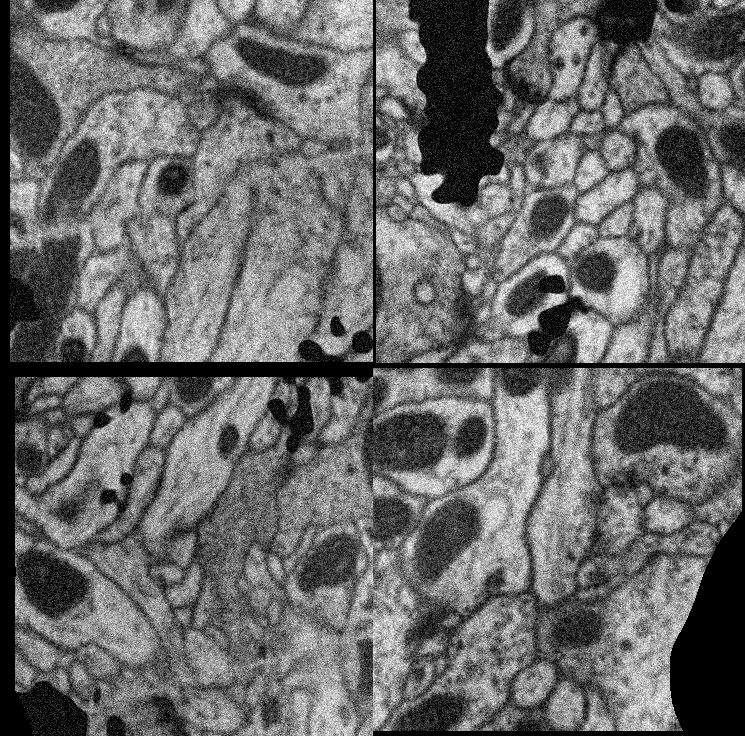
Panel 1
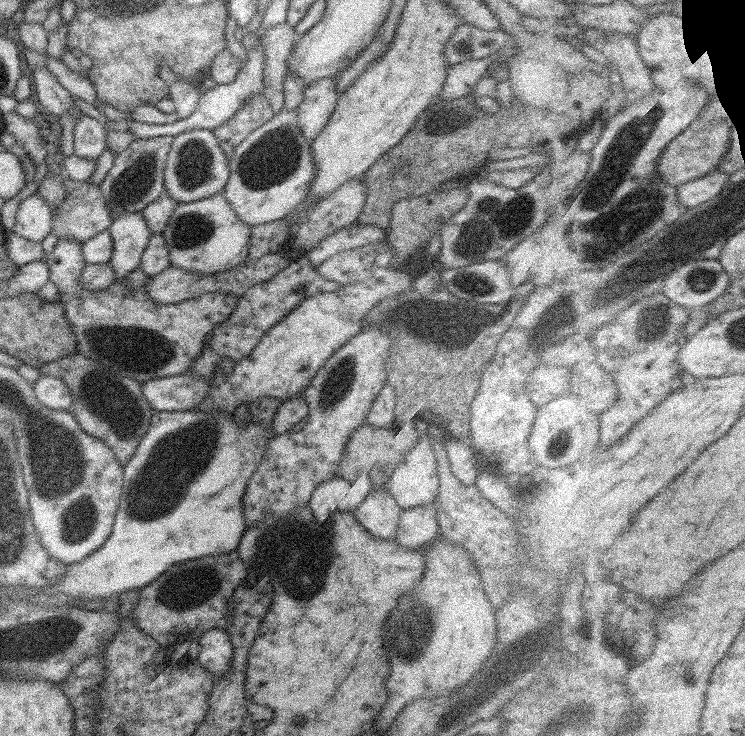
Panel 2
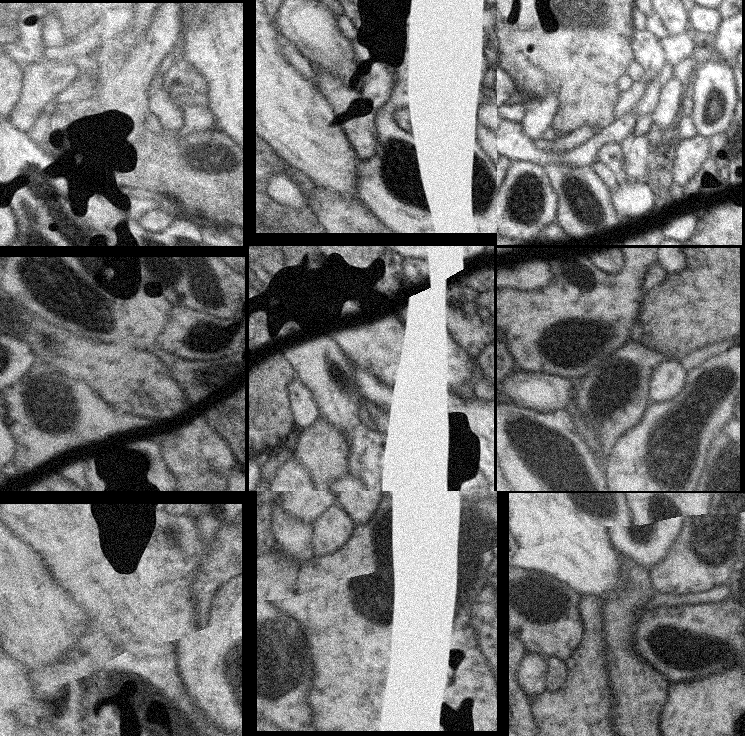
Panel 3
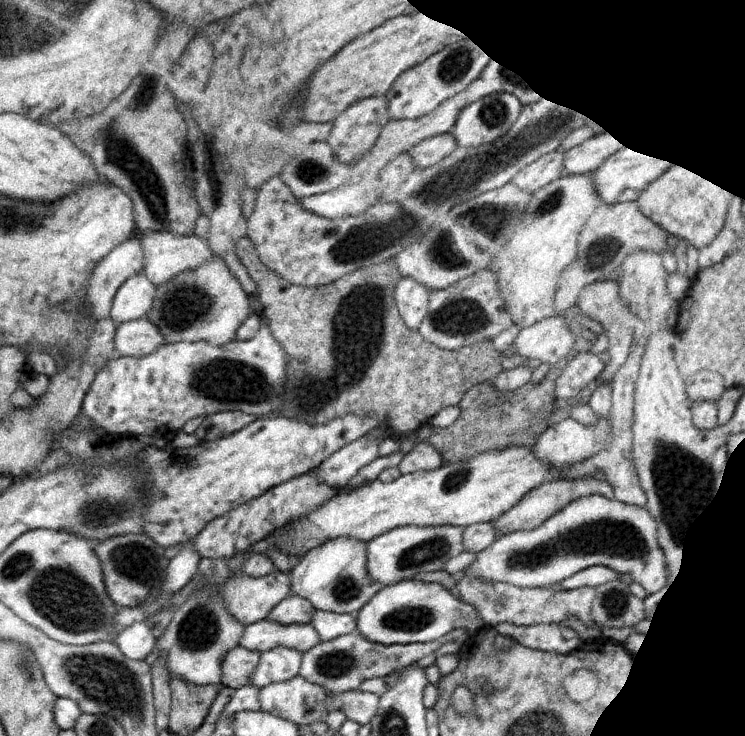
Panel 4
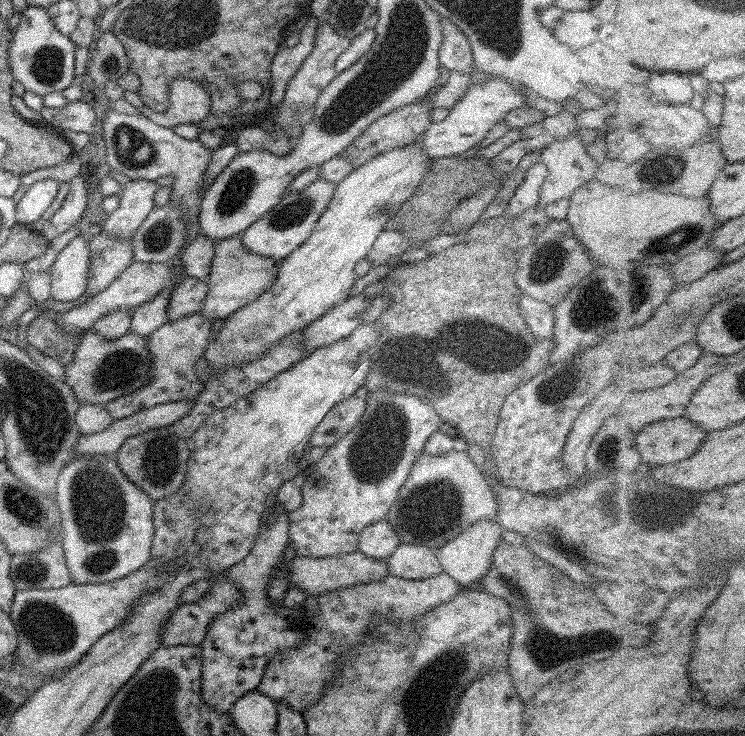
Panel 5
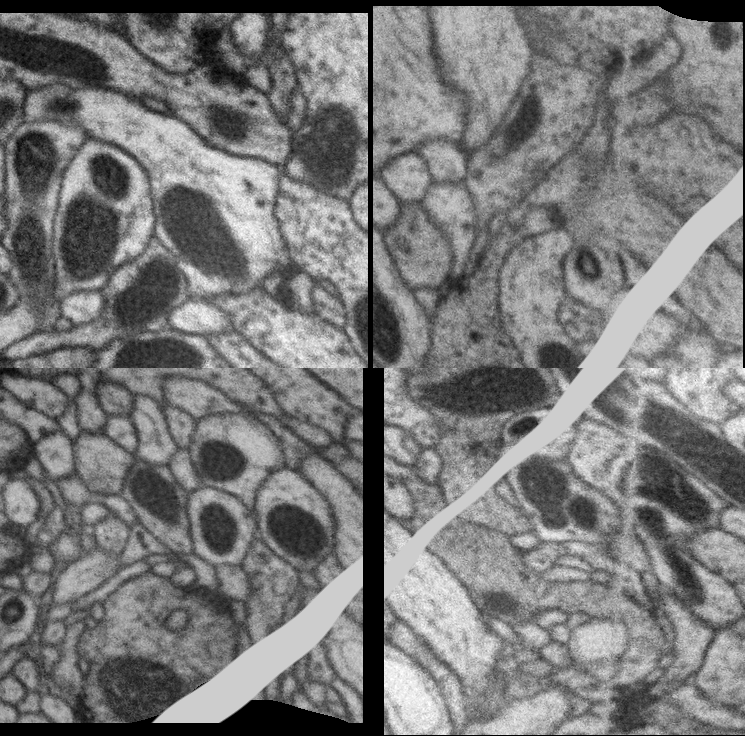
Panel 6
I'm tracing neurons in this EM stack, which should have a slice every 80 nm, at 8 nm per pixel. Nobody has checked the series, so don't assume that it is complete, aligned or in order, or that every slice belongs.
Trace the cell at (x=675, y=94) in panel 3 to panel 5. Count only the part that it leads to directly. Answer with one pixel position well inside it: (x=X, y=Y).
(x=134, y=146)

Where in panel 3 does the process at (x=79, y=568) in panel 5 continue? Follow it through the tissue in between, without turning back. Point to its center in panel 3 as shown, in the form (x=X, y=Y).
(x=651, y=476)

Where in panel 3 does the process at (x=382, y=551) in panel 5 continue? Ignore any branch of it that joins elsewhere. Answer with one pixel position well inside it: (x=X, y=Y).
(x=360, y=494)

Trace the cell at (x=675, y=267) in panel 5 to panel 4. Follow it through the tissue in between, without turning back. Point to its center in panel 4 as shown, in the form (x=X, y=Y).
(x=550, y=165)

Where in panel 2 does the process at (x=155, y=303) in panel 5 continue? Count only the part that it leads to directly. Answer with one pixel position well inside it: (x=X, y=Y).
(x=130, y=233)

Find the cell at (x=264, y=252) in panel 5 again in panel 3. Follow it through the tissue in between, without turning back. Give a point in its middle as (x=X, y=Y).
(x=412, y=190)

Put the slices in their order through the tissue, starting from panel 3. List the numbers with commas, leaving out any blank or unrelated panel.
3, 2, 6, 1, 4, 5

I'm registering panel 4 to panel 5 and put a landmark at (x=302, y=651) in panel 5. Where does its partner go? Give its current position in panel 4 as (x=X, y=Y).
(x=0, y=352)

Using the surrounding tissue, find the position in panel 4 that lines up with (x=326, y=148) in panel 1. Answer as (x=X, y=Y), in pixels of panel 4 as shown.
(x=168, y=90)

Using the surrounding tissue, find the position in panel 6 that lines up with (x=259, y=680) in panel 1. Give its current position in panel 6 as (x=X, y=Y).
(x=634, y=596)

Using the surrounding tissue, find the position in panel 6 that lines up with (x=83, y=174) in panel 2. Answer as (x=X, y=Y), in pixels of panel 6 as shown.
(x=106, y=508)

